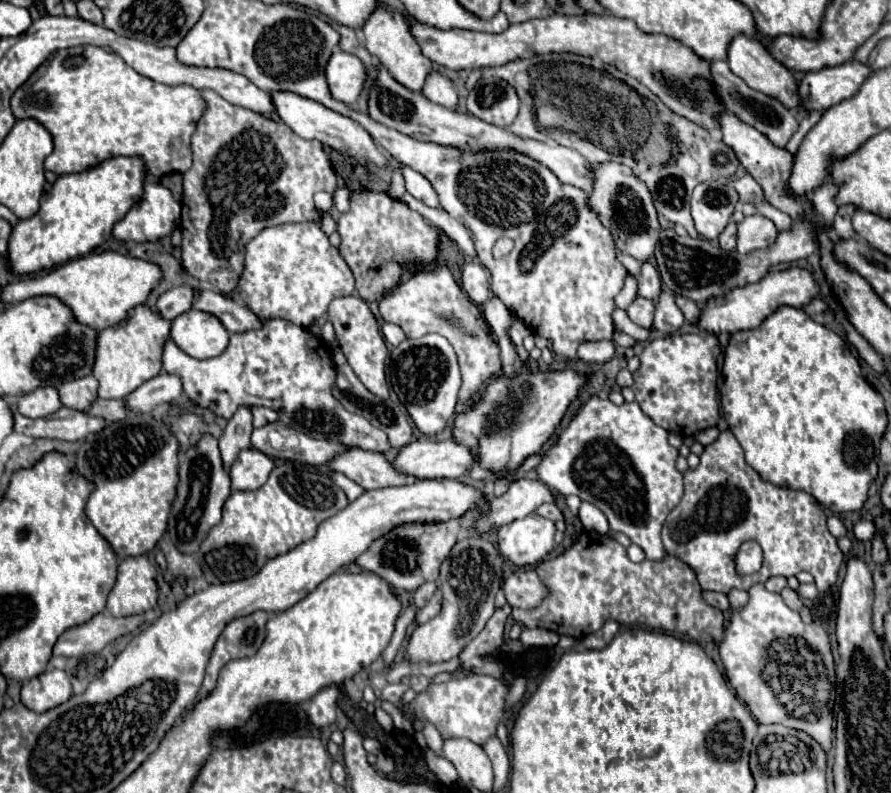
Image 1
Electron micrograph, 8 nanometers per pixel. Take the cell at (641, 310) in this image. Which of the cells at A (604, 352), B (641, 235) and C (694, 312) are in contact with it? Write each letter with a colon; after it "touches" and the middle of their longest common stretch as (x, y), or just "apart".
A: apart
B: apart
C: apart

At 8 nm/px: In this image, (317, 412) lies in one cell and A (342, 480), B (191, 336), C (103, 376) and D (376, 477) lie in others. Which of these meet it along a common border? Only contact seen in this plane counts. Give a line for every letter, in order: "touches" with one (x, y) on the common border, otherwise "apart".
A: apart
B: touches (199, 358)
C: touches (162, 353)
D: touches (368, 450)

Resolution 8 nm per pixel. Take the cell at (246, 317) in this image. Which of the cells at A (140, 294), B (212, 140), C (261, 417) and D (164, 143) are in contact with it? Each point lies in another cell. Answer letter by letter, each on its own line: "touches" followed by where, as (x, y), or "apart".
A: apart
B: touches (219, 292)
C: apart
D: apart

